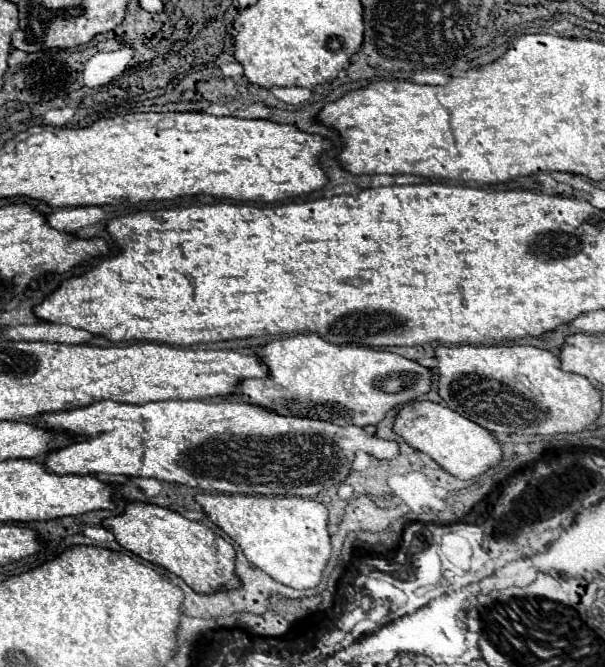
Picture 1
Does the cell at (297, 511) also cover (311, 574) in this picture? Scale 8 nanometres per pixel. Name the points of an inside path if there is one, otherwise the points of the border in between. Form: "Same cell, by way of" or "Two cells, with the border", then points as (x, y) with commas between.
Same cell, by way of (306, 574)

